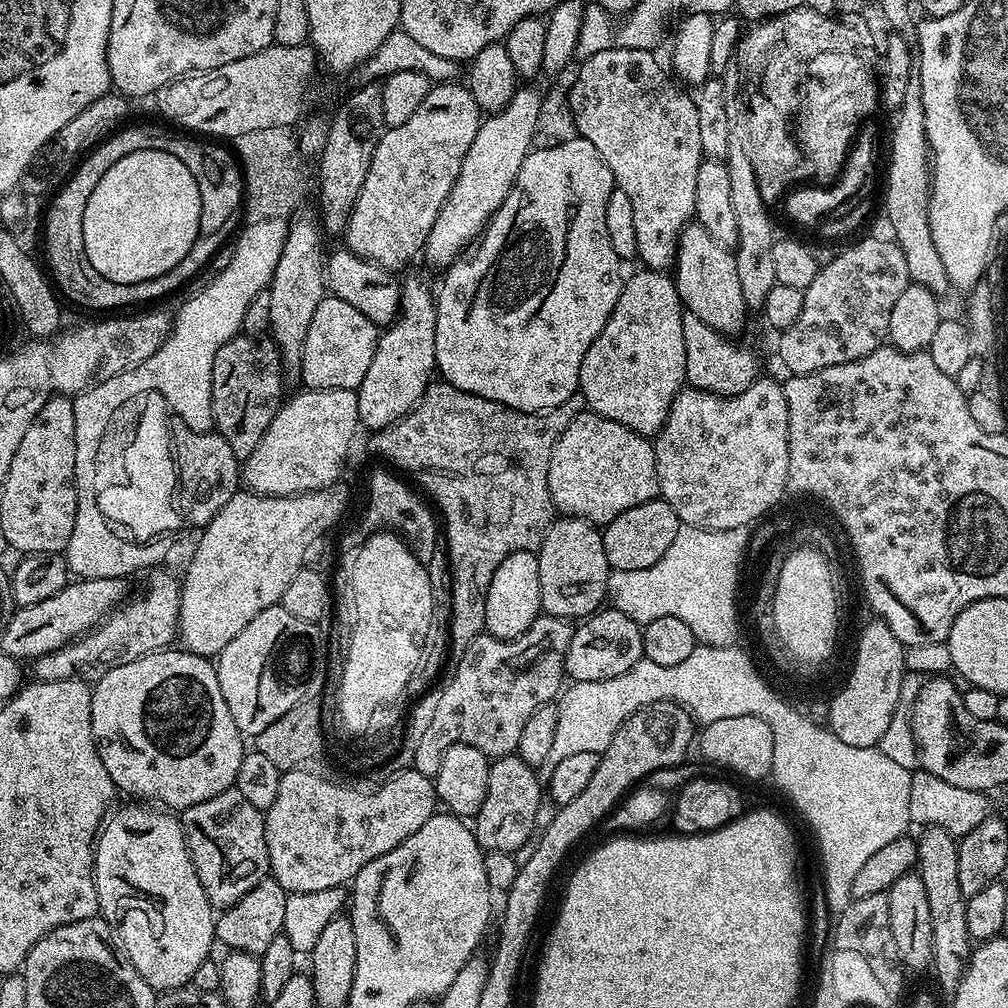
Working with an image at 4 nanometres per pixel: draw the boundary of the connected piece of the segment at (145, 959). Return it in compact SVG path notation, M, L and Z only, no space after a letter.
M128 802L125 808L118 808L105 819L96 838L99 915L111 926L123 955L150 987L171 990L191 985L194 970L213 955L216 916L202 882L198 882L180 816L148 802Z

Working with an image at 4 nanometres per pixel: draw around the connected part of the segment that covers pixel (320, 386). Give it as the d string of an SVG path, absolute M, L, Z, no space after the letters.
M325 295L324 301L314 310L314 318L310 318L310 330L300 354L298 371L304 379L303 387L318 392L359 388L362 378L366 378L366 370L370 370L377 339L377 325L372 324L362 310L354 310L354 306L342 302L342 298Z

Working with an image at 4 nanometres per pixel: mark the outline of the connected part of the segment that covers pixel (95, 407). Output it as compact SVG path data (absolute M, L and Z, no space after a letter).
M280 218L257 220L249 223L248 229L234 242L233 257L225 269L217 271L212 281L201 290L197 296L192 296L180 309L170 324L168 337L162 342L162 346L153 356L146 358L146 362L137 364L135 368L119 372L116 375L104 377L97 381L83 394L73 399L75 406L75 486L76 486L76 507L80 510L80 520L74 518L74 534L70 534L70 542L66 549L68 571L73 577L81 580L90 578L118 578L124 580L135 572L143 573L145 570L155 569L168 556L171 550L171 539L157 538L147 542L137 542L132 538L123 540L117 529L109 520L103 516L102 510L91 508L92 501L96 499L96 480L94 479L95 462L98 446L112 421L112 415L120 408L127 407L134 398L143 397L149 390L160 392L165 396L165 402L174 413L179 423L187 425L195 432L211 432L214 428L212 419L212 371L214 370L214 354L226 342L230 342L241 331L243 316L247 312L248 304L261 295L269 287L274 270L278 266L278 258L284 249L286 239L286 227Z

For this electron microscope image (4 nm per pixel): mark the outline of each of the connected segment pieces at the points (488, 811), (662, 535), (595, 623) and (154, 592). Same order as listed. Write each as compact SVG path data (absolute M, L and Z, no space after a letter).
M515 754L502 756L489 763L486 798L474 817L476 841L485 852L516 854L519 853L519 848L529 847L537 831L536 819L540 816L540 792L542 796L542 780L537 769L533 765L522 762L520 756Z
M662 498L642 502L642 506L633 506L630 510L618 514L618 518L614 518L602 528L604 553L609 569L641 570L654 566L669 549L680 526L681 522L674 506L670 506Z
M604 606L593 612L591 616L581 619L573 627L570 646L564 655L564 674L572 682L602 682L606 678L618 678L618 674L626 674L626 670L633 668L642 659L643 654L644 633L641 625L616 608Z
M152 570L147 573L148 585L144 588L141 596L133 595L125 599L124 603L118 608L113 608L112 612L96 625L91 632L87 632L80 639L62 646L45 656L39 656L31 661L30 672L32 672L37 681L58 682L59 680L83 680L85 682L95 682L103 678L106 673L114 666L122 666L126 662L134 662L151 652L159 652L171 645L177 639L178 629L180 627L180 585L181 581L176 580L164 570Z

